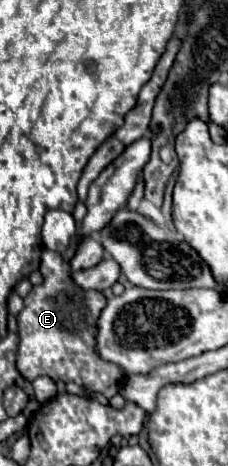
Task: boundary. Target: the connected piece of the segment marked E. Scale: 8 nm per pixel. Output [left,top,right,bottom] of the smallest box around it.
[17,250,123,398]

